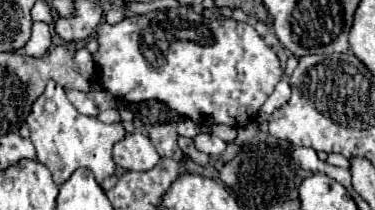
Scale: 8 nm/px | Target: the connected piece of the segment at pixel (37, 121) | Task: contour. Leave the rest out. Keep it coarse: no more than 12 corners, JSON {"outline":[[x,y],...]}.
{"outline":[[53,80],[25,122],[37,160],[63,184],[89,168],[99,184],[123,124],[79,114]]}

